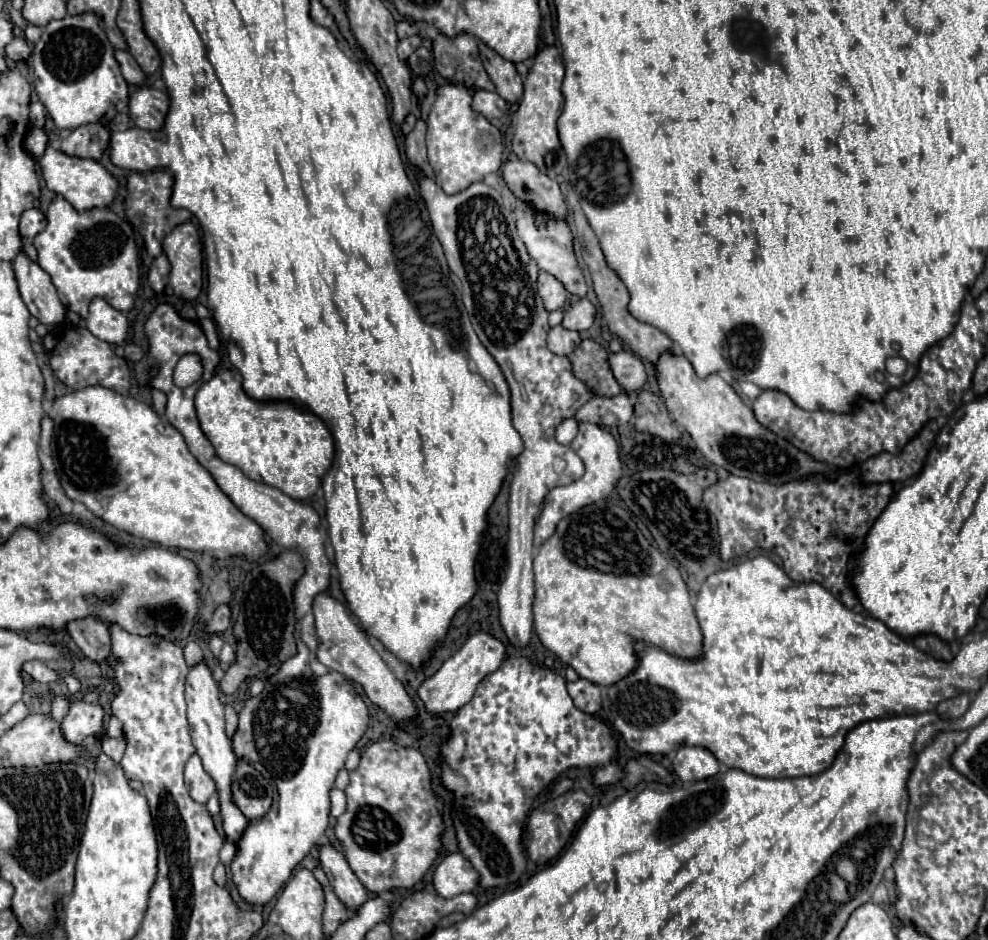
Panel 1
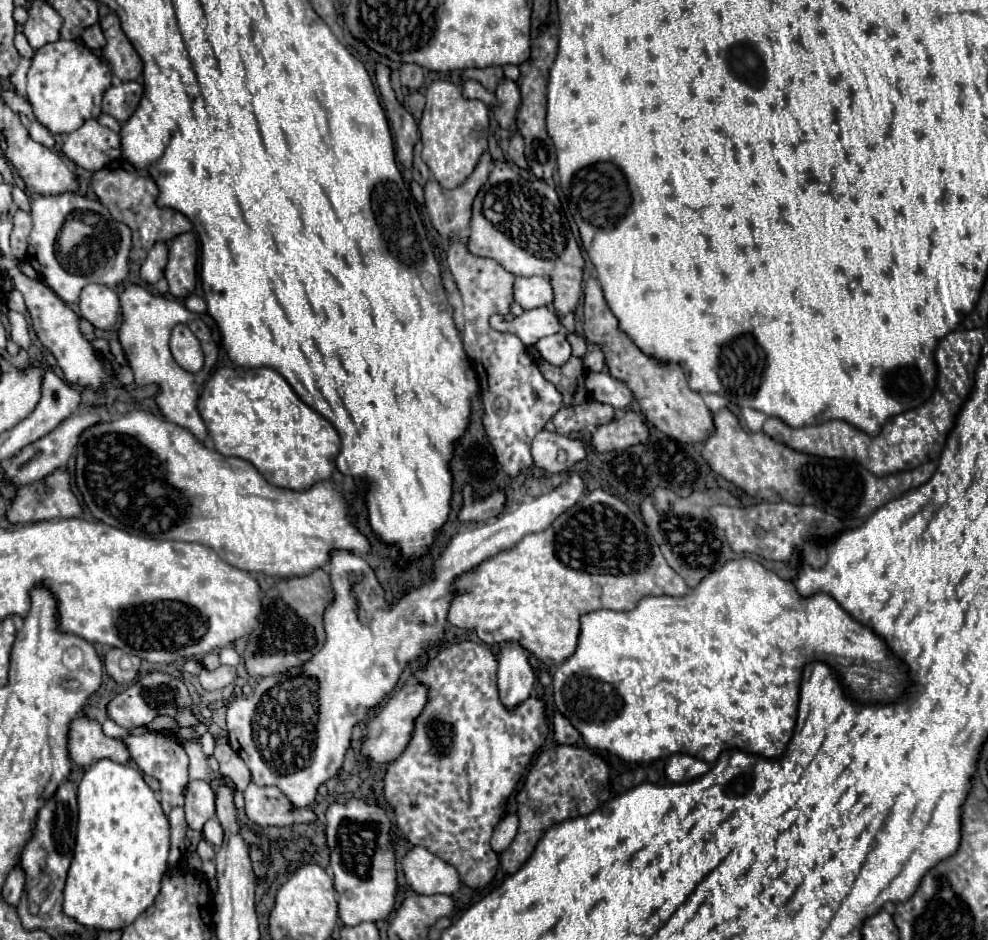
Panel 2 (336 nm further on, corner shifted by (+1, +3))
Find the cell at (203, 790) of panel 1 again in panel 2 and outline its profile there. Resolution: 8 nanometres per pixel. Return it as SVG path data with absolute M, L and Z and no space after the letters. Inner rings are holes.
M190 781L186 795L186 823L194 831L202 831L204 823L216 815L214 791L206 781Z

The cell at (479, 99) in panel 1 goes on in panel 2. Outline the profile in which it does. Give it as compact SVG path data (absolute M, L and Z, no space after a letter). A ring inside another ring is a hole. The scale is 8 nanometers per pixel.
M468 79L468 81L462 83L462 95L466 99L480 99L486 105L496 105L496 95L490 93L490 91L486 91L478 81L472 81L472 79Z

